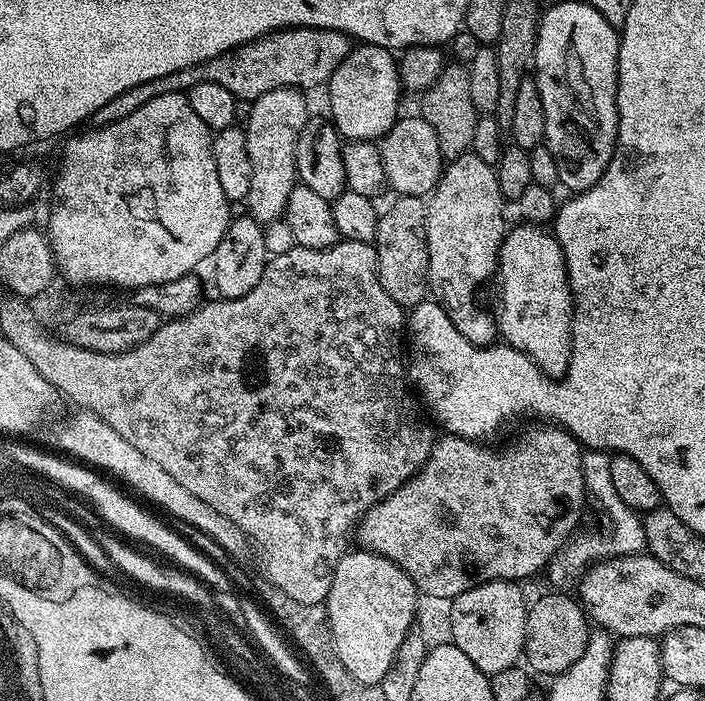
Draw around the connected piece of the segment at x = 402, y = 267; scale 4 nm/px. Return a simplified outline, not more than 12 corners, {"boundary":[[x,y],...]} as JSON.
{"boundary":[[418,196],[380,212],[374,247],[382,290],[411,310],[429,295]]}

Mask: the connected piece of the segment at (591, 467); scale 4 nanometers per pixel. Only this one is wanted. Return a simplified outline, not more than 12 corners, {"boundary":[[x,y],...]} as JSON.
{"boundary":[[585,451],[584,489],[612,533],[573,535],[546,569],[567,589],[601,560],[646,548],[641,517],[622,502],[612,456]]}

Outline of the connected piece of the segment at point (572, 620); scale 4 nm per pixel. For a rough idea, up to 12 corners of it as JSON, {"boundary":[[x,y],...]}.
{"boundary":[[560,590],[531,601],[523,659],[555,678],[582,658],[590,621]]}

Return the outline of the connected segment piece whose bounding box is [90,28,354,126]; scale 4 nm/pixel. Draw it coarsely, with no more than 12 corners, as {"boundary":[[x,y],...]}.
{"boundary":[[286,28],[110,98],[93,125],[150,98],[218,82],[237,101],[327,85],[354,47]]}

